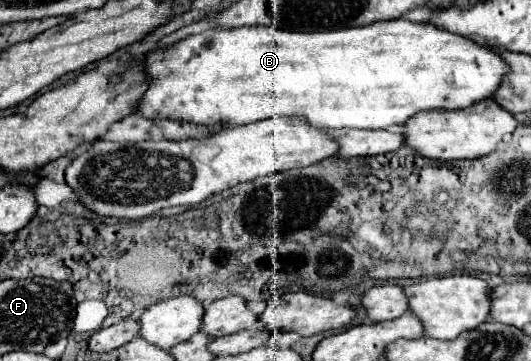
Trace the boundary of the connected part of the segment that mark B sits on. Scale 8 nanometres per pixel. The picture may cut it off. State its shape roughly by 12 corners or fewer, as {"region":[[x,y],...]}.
{"region":[[429,22],[205,30],[145,62],[145,118],[401,128],[489,100]]}

